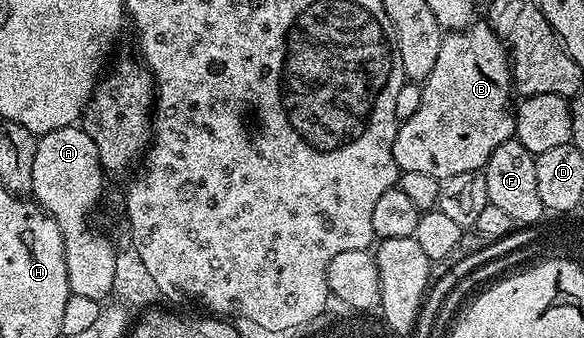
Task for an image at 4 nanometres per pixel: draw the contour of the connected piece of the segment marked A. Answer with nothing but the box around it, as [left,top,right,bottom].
[31,125,117,303]

